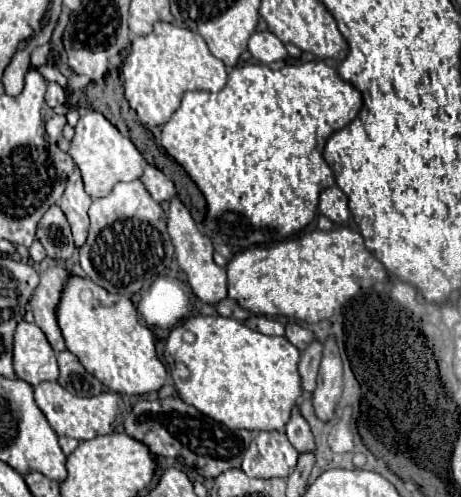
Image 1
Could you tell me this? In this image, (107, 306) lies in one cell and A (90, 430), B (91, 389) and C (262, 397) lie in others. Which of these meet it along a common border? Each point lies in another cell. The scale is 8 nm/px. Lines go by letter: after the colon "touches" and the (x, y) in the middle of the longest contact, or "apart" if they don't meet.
A: touches (116, 393)
B: touches (84, 366)
C: touches (167, 370)

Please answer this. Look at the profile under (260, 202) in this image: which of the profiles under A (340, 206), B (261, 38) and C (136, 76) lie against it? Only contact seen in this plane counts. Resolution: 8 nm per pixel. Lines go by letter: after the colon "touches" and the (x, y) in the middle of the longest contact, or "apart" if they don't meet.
A: touches (319, 197)
B: touches (260, 62)
C: touches (193, 90)

